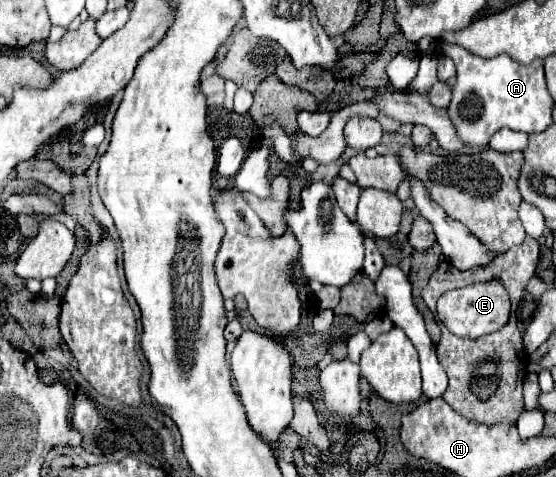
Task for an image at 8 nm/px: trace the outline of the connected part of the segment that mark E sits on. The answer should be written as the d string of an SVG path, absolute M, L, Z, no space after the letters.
M496 280L464 286L460 290L450 290L438 300L438 316L440 316L442 324L456 336L478 338L478 336L496 332L508 322L508 314L510 314L508 294L506 294L504 286Z

